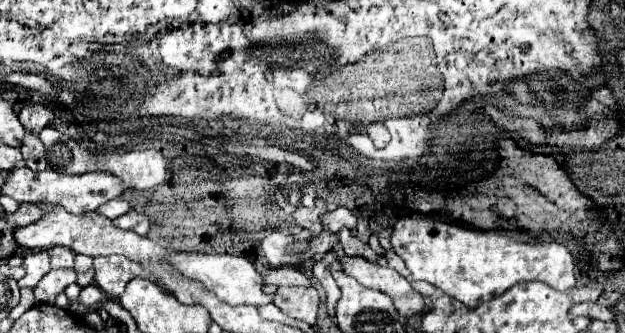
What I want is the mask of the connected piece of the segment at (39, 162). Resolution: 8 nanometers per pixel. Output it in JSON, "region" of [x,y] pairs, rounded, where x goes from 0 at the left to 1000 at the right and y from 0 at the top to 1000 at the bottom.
{"region":[[[45,387],[32,453],[35,453],[35,471],[42,483],[42,502],[48,502],[51,514],[70,514],[77,502],[74,459],[70,459],[70,429],[64,423],[61,399]]]}

